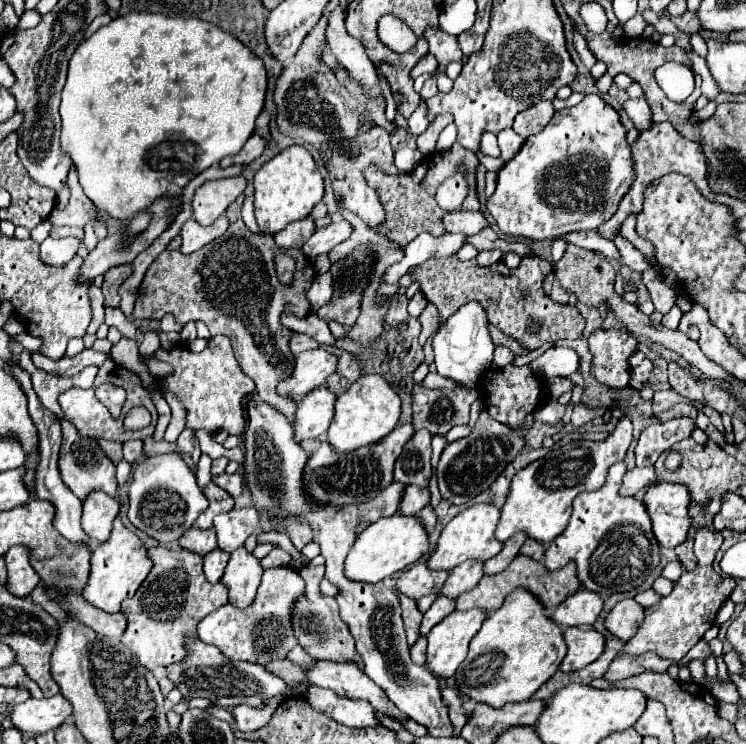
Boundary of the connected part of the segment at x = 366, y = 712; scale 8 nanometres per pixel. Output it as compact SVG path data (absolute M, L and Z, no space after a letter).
M309 687L307 701L317 711L323 711L331 719L335 719L343 725L349 725L349 727L379 727L381 725L375 719L375 711L373 711L371 703L339 697L331 689Z

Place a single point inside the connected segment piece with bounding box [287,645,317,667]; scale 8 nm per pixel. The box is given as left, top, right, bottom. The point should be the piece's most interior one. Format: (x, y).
(297, 655)

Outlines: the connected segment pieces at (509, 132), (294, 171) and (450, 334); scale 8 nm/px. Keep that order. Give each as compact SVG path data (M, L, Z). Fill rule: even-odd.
M505 129L497 137L499 137L499 149L501 149L503 161L509 161L523 145L523 137L519 137L513 129Z
M293 145L289 149L283 149L279 155L269 159L255 173L253 185L255 185L257 225L263 233L271 233L271 235L285 229L293 221L305 219L311 213L311 209L323 199L323 191L325 191L323 177L317 171L317 165L311 157L311 153L301 145Z
M467 303L459 311L455 311L447 321L433 333L433 353L437 373L457 381L465 387L475 387L481 377L493 367L493 351L495 343L489 335L487 311L481 303Z

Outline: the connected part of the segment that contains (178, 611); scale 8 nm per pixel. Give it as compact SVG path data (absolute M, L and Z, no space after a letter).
M167 547L149 549L153 569L137 589L135 597L125 599L121 611L127 617L127 631L121 635L121 643L137 655L139 663L153 671L155 667L167 667L185 659L185 637L197 637L197 625L209 613L225 605L227 585L209 583L203 575L203 557L191 551L171 551Z

